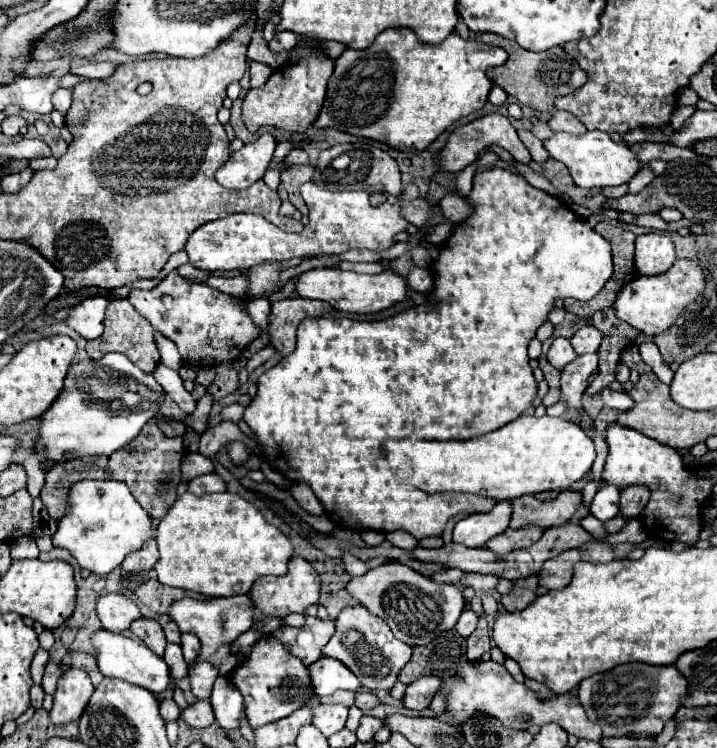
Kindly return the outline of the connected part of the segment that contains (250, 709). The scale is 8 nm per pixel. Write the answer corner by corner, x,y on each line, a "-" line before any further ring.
263,637
253,645
249,657
231,671
231,683
241,691
245,699
247,719
253,729
279,721
291,715
293,711
301,709
303,705
307,705
293,701
309,701
313,697
309,667
305,667
301,659
291,655
287,647
273,637

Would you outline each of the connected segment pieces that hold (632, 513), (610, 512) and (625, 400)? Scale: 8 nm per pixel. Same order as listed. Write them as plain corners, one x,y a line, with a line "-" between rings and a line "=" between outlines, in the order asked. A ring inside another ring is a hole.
633,485
627,489
621,489
621,515
629,519
639,517
649,501
649,495
651,491
645,485
=
603,485
591,503
591,515
599,521
611,521
619,515
619,491
615,485
=
605,387
605,389
599,393
599,397
603,399
603,403
605,403
607,407
613,407
613,409
627,411
627,409
633,407
633,399
631,399
631,397
627,397
625,393
619,393
619,391
611,391
609,387

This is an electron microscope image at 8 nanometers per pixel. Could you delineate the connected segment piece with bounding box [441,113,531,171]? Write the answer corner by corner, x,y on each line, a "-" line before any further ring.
489,113
489,115
485,115
485,117
479,117
479,119
471,121
471,123
467,123
467,125
457,127
457,129
451,133
445,149
441,151
441,165
443,165
447,171
461,171
463,167
471,165
471,163
477,159
477,153
479,153
479,151
483,151
483,149
487,149
487,147
491,147
491,145
503,147
505,151
509,151
509,153
513,155
513,159
517,159
517,161
521,161
521,163
529,163
529,161
531,161
529,151
527,151
525,145
519,141
517,131
515,131
515,127
511,125
509,117
505,117
505,115
501,115
501,113

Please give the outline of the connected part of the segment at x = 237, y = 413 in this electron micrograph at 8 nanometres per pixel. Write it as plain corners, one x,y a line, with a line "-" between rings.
239,403
224,407
221,412
221,417
224,421
233,421
239,423
243,419
244,408

